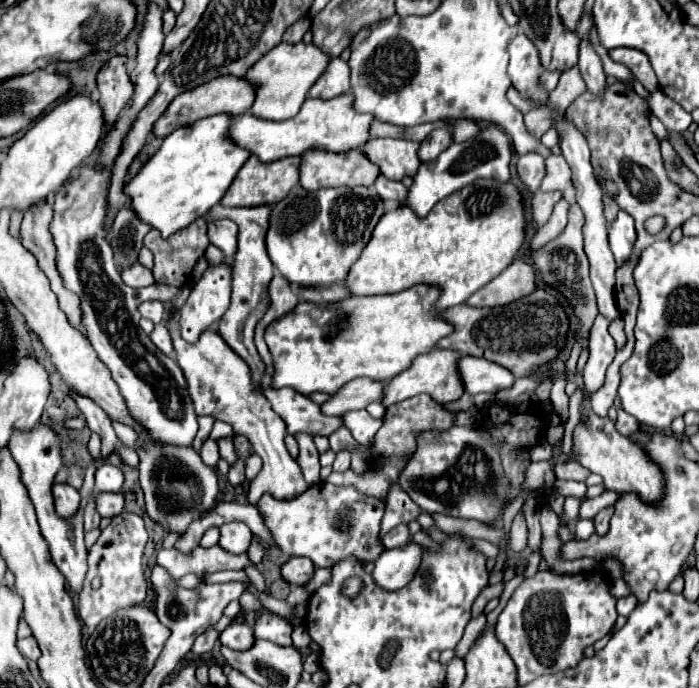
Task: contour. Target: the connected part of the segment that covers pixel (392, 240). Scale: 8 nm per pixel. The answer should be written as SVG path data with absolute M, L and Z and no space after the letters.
M493 178L475 180L461 190L453 192L425 216L417 216L411 208L399 206L395 210L389 210L383 214L379 224L373 230L371 240L367 242L367 248L363 248L363 256L353 264L345 284L351 290L351 294L367 296L367 294L397 294L413 284L431 284L441 286L443 296L439 298L437 308L451 308L461 302L465 302L471 294L475 294L479 288L489 284L493 278L497 278L519 254L519 250L525 244L525 206L523 206L523 194L515 186L513 180L499 182Z

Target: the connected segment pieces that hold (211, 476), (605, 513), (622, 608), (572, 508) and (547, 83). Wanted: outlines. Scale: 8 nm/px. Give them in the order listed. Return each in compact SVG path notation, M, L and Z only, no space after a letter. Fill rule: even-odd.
M147 440L147 444L149 444L149 450L137 450L137 454L139 454L139 458L141 458L141 462L139 462L139 482L141 482L141 488L143 488L143 492L145 492L147 514L149 514L151 520L155 520L155 522L167 526L167 528L173 530L173 532L185 532L185 528L187 528L195 518L199 518L201 514L209 512L209 510L215 506L215 498L217 498L217 492L219 492L219 486L217 486L217 474L215 474L213 468L209 468L209 466L205 466L205 464L201 462L199 454L197 454L193 448L159 448L159 444L151 444L149 440Z
M613 506L603 508L603 510L593 518L593 522L595 522L595 532L597 532L599 536L603 536L603 534L607 532L607 528L609 528L609 520L611 520L611 512L613 512Z
M631 594L617 600L617 612L619 612L621 616L629 616L629 614L635 610L635 606L637 606L637 600L635 600L635 596L631 596Z
M567 497L565 499L563 518L561 518L561 520L567 520L567 522L577 520L579 517L580 504L580 499Z
M545 70L543 74L541 74L541 82L543 82L543 86L545 86L545 90L555 90L557 88L557 82L559 82L559 78L561 78L561 74L563 72L551 72L551 70Z

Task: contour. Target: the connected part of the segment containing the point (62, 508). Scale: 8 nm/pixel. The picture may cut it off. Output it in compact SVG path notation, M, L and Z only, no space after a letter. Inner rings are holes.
M53 484L53 498L55 498L55 512L59 516L71 516L75 508L79 508L79 492L69 484Z

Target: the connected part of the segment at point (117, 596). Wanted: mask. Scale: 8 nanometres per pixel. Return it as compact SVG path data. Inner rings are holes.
M123 512L111 520L111 524L101 532L99 540L91 546L87 586L83 586L83 592L79 594L79 618L89 630L121 608L143 604L147 596L143 550L148 538L141 516Z

